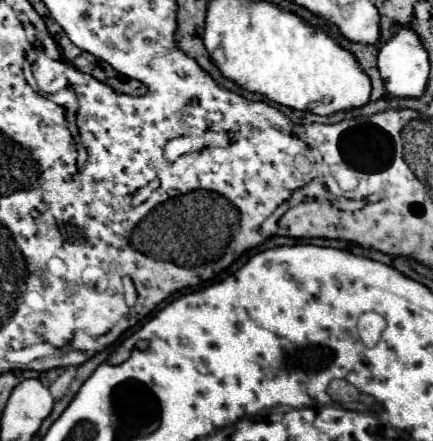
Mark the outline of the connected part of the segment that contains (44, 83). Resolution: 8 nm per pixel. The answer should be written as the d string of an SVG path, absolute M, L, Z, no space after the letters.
M40 57L38 61L32 63L38 91L42 91L42 93L56 93L58 89L62 89L66 85L66 77L64 77L66 63L56 59L56 65L52 65L52 61L54 59L50 59L50 57Z

